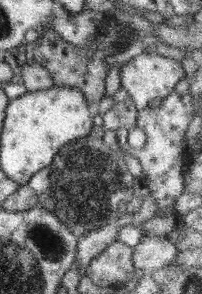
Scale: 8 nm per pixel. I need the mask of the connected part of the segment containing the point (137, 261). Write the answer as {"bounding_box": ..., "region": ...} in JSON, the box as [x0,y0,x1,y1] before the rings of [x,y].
{"bounding_box":[132,235,180,272],"region":[[[144,235],[133,250],[132,264],[136,271],[148,272],[170,266],[180,249],[167,237]]]}

